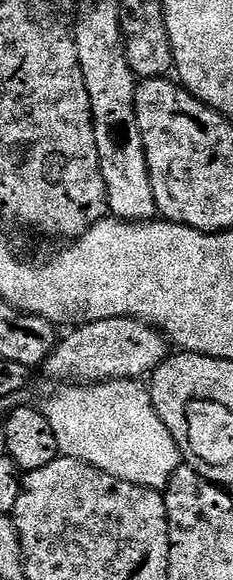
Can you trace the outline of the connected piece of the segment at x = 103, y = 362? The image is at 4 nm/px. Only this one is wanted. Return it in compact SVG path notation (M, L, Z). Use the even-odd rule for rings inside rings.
M111 318L103 322L82 324L74 327L70 332L73 333L65 341L62 339L56 345L43 365L44 371L47 370L51 375L65 380L61 382L69 386L78 384L104 384L106 380L141 380L152 375L169 356L169 343L162 333L137 319Z

